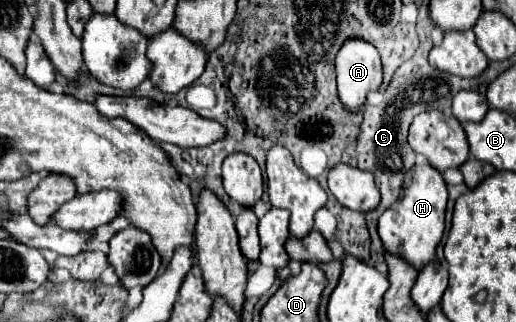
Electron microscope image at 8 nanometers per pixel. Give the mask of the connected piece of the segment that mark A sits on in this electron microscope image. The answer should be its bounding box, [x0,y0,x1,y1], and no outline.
[335,40,383,114]

